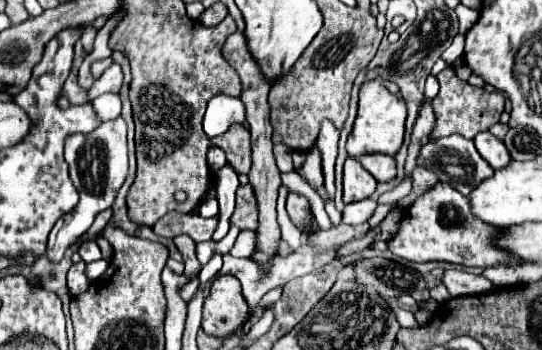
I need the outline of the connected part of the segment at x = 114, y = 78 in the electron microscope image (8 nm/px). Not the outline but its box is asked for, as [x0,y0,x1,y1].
[89,64,123,98]

